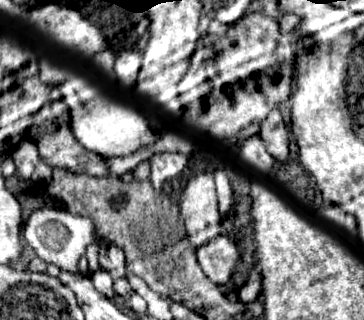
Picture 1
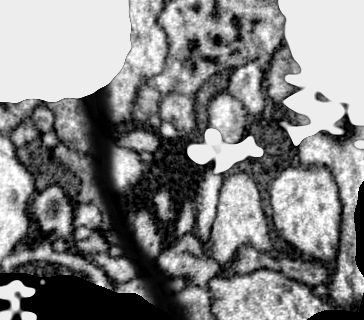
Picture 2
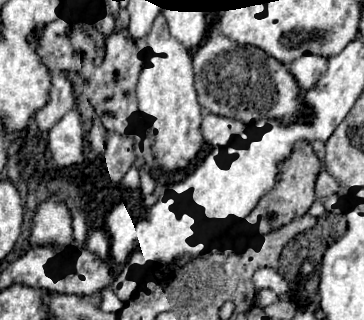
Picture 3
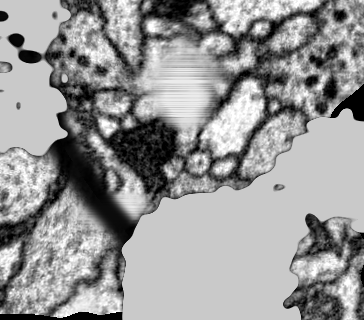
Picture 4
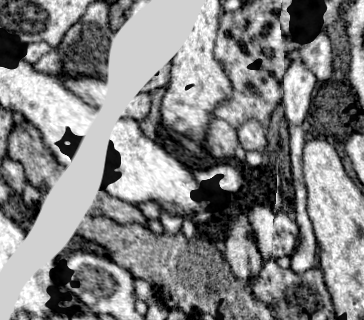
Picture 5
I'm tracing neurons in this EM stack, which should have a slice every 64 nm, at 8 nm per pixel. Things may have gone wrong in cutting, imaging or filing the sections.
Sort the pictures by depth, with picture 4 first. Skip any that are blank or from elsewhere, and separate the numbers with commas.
4, 1, 5, 2, 3

